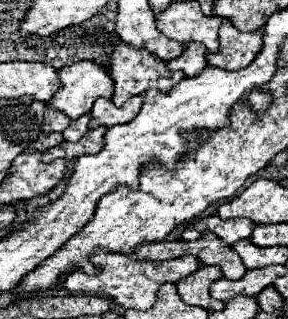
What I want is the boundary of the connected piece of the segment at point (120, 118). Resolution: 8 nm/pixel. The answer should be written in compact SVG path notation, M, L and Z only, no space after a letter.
M142 95L128 99L122 107L114 107L114 103L108 99L98 99L92 107L90 129L96 129L100 125L112 127L118 123L128 123L140 113L140 107L142 107Z

